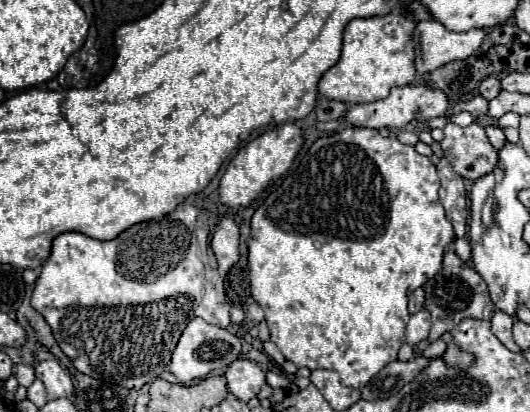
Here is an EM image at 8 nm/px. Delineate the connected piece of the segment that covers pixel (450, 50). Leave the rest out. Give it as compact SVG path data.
M420 21L416 25L416 31L418 31L420 55L416 57L414 65L420 75L430 73L450 61L470 57L486 37L482 29L452 33L452 31L446 31L436 21Z

